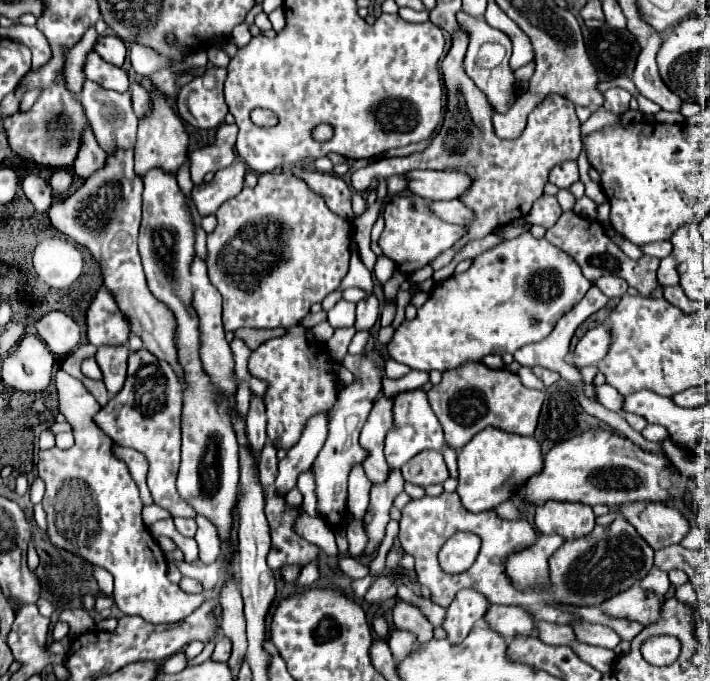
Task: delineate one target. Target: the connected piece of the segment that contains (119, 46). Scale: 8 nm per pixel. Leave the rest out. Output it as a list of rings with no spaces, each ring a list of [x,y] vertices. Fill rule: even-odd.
[[[116,35],[100,37],[100,41],[96,43],[94,51],[96,51],[106,63],[112,63],[112,65],[116,65],[116,67],[122,67],[124,57],[126,57],[126,47],[124,47],[122,39],[118,39]]]

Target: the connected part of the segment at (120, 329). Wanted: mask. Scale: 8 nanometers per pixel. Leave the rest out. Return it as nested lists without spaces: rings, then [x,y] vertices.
[[[100,287],[88,313],[86,313],[86,337],[94,347],[102,345],[126,345],[130,337],[130,321],[120,311],[114,293],[108,287]]]

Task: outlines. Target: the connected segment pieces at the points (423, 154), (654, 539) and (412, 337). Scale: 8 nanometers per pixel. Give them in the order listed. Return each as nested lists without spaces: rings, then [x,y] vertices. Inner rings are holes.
[[[464,27],[452,33],[452,47],[442,61],[442,77],[446,85],[446,113],[440,129],[432,137],[432,143],[424,151],[412,153],[408,157],[378,159],[366,165],[364,167],[366,171],[362,169],[354,171],[358,175],[354,175],[352,179],[352,187],[356,191],[368,189],[370,183],[378,177],[390,177],[394,173],[402,175],[412,169],[460,171],[472,179],[472,185],[458,199],[468,209],[474,211],[474,219],[464,225],[466,233],[462,235],[462,239],[458,239],[450,249],[442,251],[430,263],[434,271],[446,267],[468,241],[482,239],[492,231],[496,231],[496,227],[504,227],[510,221],[526,217],[534,201],[542,197],[552,167],[564,161],[578,161],[582,151],[580,121],[574,113],[574,105],[560,95],[548,95],[534,107],[534,111],[528,115],[528,127],[518,139],[510,139],[510,141],[498,139],[492,127],[492,115],[496,113],[496,109],[490,105],[488,97],[474,85],[474,81],[466,75],[462,65],[468,43],[470,43],[470,35]]]
[[[632,503],[620,507],[618,513],[636,527],[652,549],[676,545],[690,531],[690,521],[682,511],[664,503]]]
[[[526,229],[522,235],[510,241],[502,241],[496,247],[480,253],[468,271],[454,273],[452,277],[436,283],[428,295],[428,301],[418,309],[414,321],[404,321],[388,343],[388,353],[394,361],[420,371],[446,371],[458,367],[464,361],[480,361],[490,353],[514,353],[528,343],[538,343],[550,335],[556,321],[568,313],[590,289],[590,281],[580,271],[578,263],[546,239],[534,239]]]

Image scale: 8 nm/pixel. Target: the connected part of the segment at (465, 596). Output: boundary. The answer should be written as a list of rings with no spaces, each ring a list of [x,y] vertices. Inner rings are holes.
[[[474,589],[458,591],[454,601],[448,607],[446,621],[442,625],[448,633],[448,641],[460,643],[472,631],[474,623],[484,619],[484,615],[488,613],[488,607],[490,607],[490,601],[480,591],[474,591]]]

